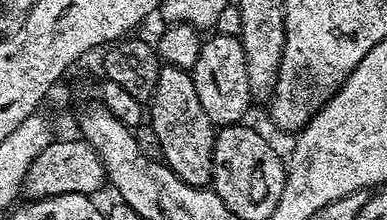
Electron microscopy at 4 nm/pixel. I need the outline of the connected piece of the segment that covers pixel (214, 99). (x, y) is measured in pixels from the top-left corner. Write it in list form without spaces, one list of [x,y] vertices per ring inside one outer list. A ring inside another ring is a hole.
[[[213,33],[205,37],[200,43],[198,60],[190,72],[194,82],[194,92],[198,92],[198,100],[202,104],[202,109],[206,111],[206,116],[210,116],[213,126],[235,126],[245,121],[244,113],[248,110],[248,105],[253,105],[254,99],[250,92],[250,78],[246,76],[246,56],[239,38],[231,38],[225,34]]]

